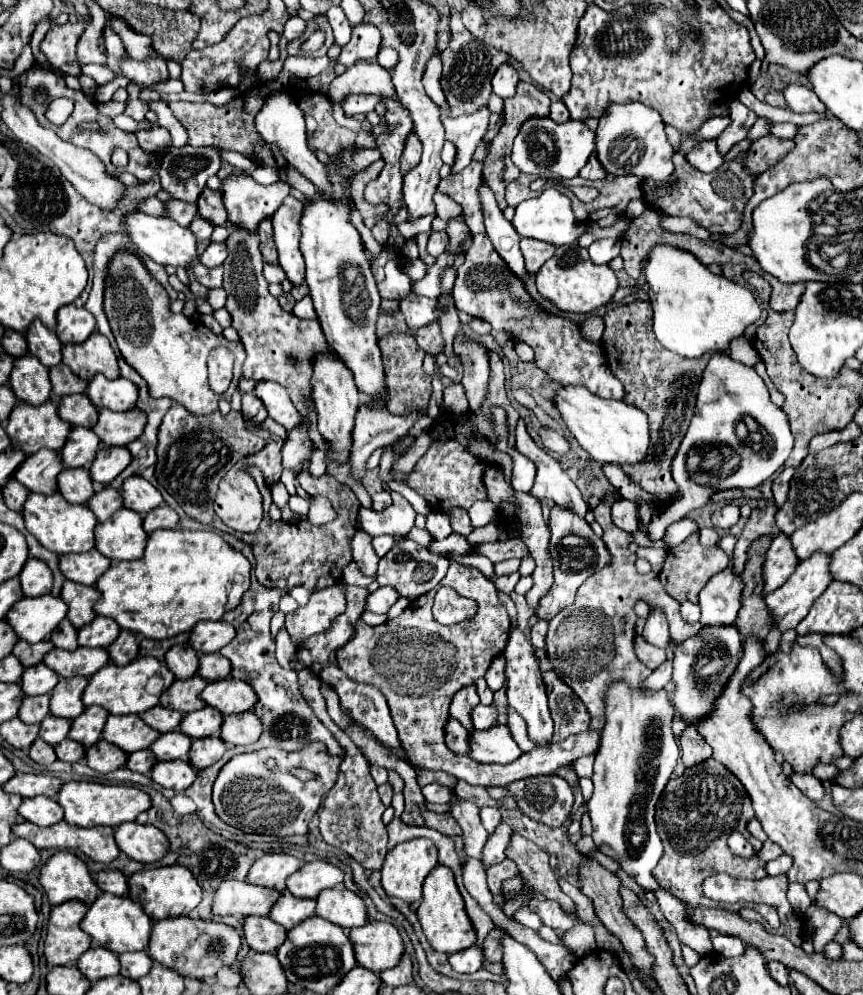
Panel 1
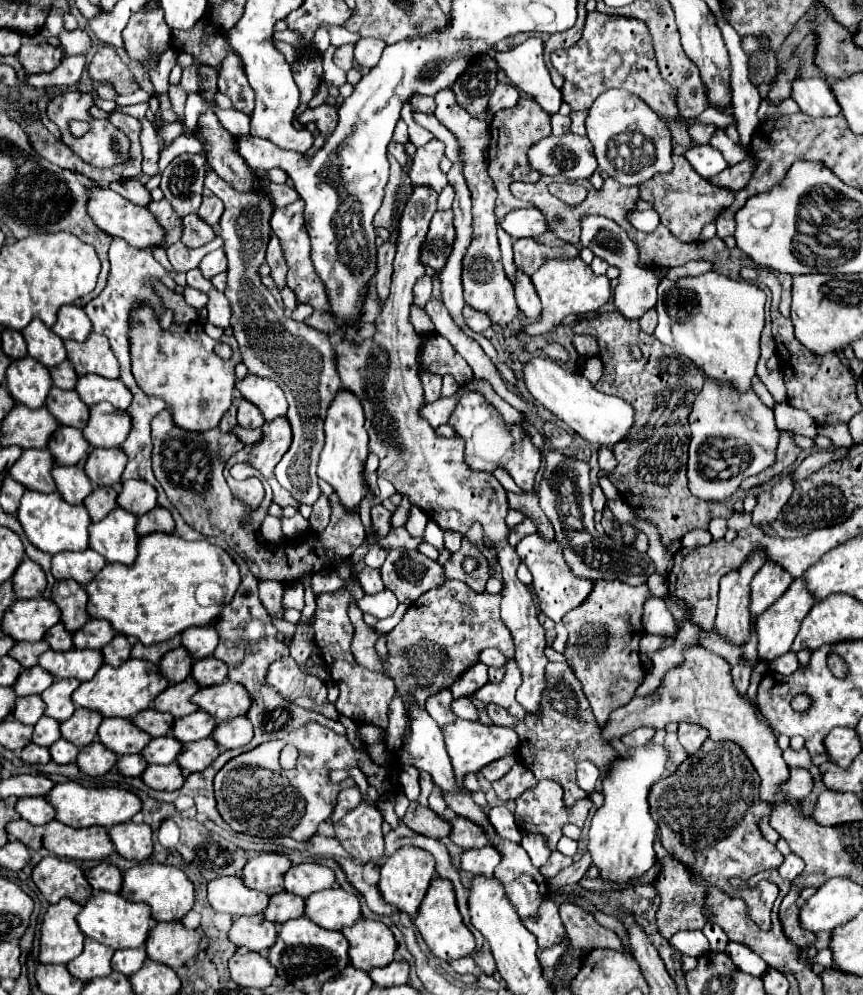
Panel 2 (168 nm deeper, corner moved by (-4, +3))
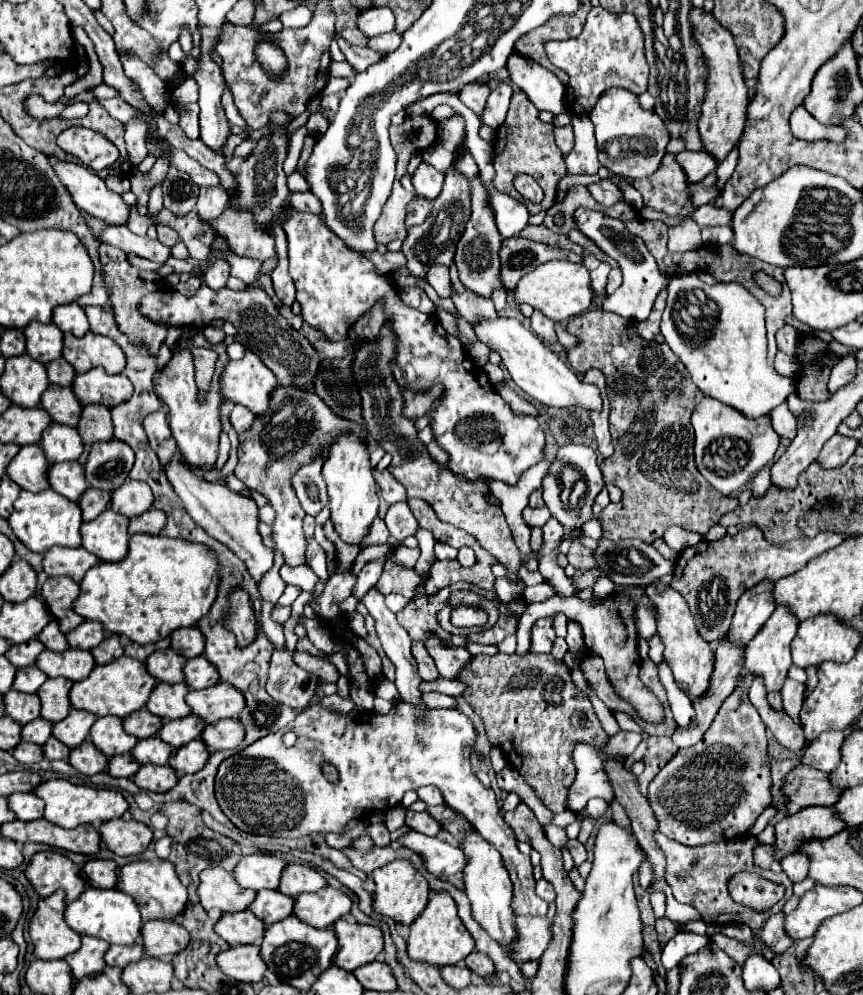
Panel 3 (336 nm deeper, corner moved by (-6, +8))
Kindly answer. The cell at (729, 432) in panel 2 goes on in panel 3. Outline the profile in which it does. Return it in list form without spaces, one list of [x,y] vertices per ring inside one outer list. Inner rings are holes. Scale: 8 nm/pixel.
[[[705,396],[697,404],[691,422],[695,428],[697,468],[715,490],[727,496],[743,490],[743,486],[755,476],[755,472],[759,472],[773,460],[779,446],[779,434],[771,428],[769,416],[747,420],[741,412],[709,396]]]

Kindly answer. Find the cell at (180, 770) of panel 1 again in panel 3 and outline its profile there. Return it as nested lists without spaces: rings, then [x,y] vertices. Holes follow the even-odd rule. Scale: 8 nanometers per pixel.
[[[141,766],[139,772],[133,776],[133,782],[151,792],[167,792],[177,784],[177,772],[171,770],[169,766]]]

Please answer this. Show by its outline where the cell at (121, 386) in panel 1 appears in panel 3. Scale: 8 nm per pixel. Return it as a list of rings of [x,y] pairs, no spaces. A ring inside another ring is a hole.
[[[101,366],[91,368],[85,374],[77,374],[73,378],[71,390],[83,406],[99,402],[107,408],[125,402],[133,394],[133,386],[125,374],[107,374]]]

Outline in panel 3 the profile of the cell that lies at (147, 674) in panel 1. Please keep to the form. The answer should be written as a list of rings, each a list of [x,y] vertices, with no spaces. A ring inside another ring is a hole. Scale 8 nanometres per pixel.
[[[121,656],[111,664],[95,666],[91,670],[89,678],[85,678],[81,682],[75,682],[71,692],[69,692],[69,702],[71,702],[73,708],[87,710],[87,712],[95,714],[97,718],[107,716],[107,714],[125,718],[131,712],[135,712],[135,710],[139,710],[147,704],[147,698],[149,698],[151,690],[155,688],[155,684],[157,684],[157,680],[147,674],[143,662]]]

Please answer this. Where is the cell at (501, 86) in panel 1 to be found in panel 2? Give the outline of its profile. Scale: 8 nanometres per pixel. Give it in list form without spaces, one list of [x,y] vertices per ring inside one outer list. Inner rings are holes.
[[[499,83],[491,101],[489,101],[489,111],[491,113],[497,113],[499,109],[507,109],[507,107],[513,107],[519,99],[519,91],[517,87],[513,87],[511,83]]]

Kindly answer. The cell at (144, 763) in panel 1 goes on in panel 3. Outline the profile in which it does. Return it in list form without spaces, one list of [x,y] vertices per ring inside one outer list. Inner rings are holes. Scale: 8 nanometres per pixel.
[[[131,754],[113,756],[113,758],[109,760],[109,768],[107,768],[107,772],[109,772],[113,778],[131,778],[137,770],[139,770],[139,764],[133,760]]]

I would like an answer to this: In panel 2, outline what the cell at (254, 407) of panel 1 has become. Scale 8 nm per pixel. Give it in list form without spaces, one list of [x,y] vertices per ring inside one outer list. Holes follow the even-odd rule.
[[[243,399],[237,409],[237,425],[239,427],[261,427],[263,423],[265,423],[265,419],[263,419],[261,411],[257,407],[253,407],[253,403]]]

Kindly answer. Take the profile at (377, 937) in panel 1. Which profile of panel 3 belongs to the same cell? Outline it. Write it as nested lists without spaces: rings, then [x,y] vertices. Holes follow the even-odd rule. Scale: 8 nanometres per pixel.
[[[339,918],[339,922],[333,924],[333,930],[339,938],[339,950],[333,958],[333,964],[347,972],[373,962],[377,954],[383,952],[383,932],[377,926]]]

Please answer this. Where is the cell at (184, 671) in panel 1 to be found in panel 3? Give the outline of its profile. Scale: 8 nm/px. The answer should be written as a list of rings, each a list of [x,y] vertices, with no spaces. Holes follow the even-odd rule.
[[[167,648],[167,650],[155,650],[147,662],[147,672],[157,678],[159,682],[167,682],[167,684],[179,684],[185,680],[183,676],[183,666],[185,666],[185,658],[179,656],[175,650]]]

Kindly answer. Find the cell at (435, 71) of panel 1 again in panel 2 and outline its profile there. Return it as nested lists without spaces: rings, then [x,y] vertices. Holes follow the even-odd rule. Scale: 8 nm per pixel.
[[[441,89],[435,95],[435,117],[449,127],[449,131],[455,133],[463,147],[463,161],[465,161],[465,181],[471,191],[471,203],[473,203],[473,241],[465,253],[463,259],[463,297],[469,307],[475,311],[487,313],[495,325],[509,325],[511,319],[517,317],[519,307],[513,295],[513,285],[505,275],[503,263],[501,263],[501,251],[497,241],[497,219],[495,219],[495,185],[489,179],[487,173],[487,153],[489,153],[489,125],[485,121],[479,121],[477,117],[469,115],[463,107],[457,107],[455,95],[451,89]]]

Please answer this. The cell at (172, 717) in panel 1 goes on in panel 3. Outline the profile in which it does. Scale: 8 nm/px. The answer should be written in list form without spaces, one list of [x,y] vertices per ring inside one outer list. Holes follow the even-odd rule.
[[[141,708],[133,714],[129,714],[127,718],[123,718],[123,730],[139,740],[143,740],[147,736],[155,736],[161,730],[161,726],[163,726],[163,720],[149,714],[147,708]]]

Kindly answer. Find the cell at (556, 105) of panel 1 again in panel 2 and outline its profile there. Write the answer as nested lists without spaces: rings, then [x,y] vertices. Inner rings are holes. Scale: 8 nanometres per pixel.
[[[553,113],[551,125],[553,125],[553,135],[563,135],[571,129],[571,117],[565,117],[561,113]]]

